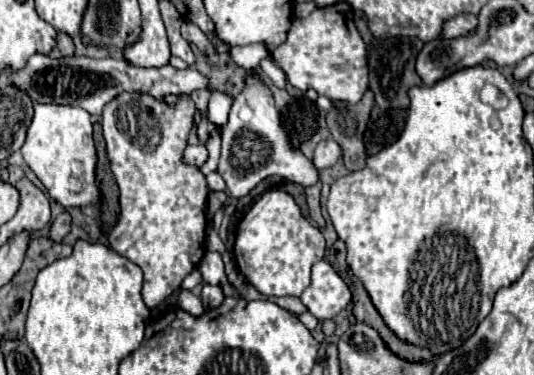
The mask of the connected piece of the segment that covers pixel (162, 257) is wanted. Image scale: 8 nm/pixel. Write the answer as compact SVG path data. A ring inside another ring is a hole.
M122 92L104 106L102 128L106 140L106 152L110 160L112 174L120 188L120 214L118 222L108 234L110 248L134 262L144 272L142 298L148 308L162 304L174 290L180 288L184 276L188 276L206 252L206 198L208 182L198 166L184 162L184 148L188 136L194 128L196 106L186 96L180 94L176 104L166 104L144 92Z

